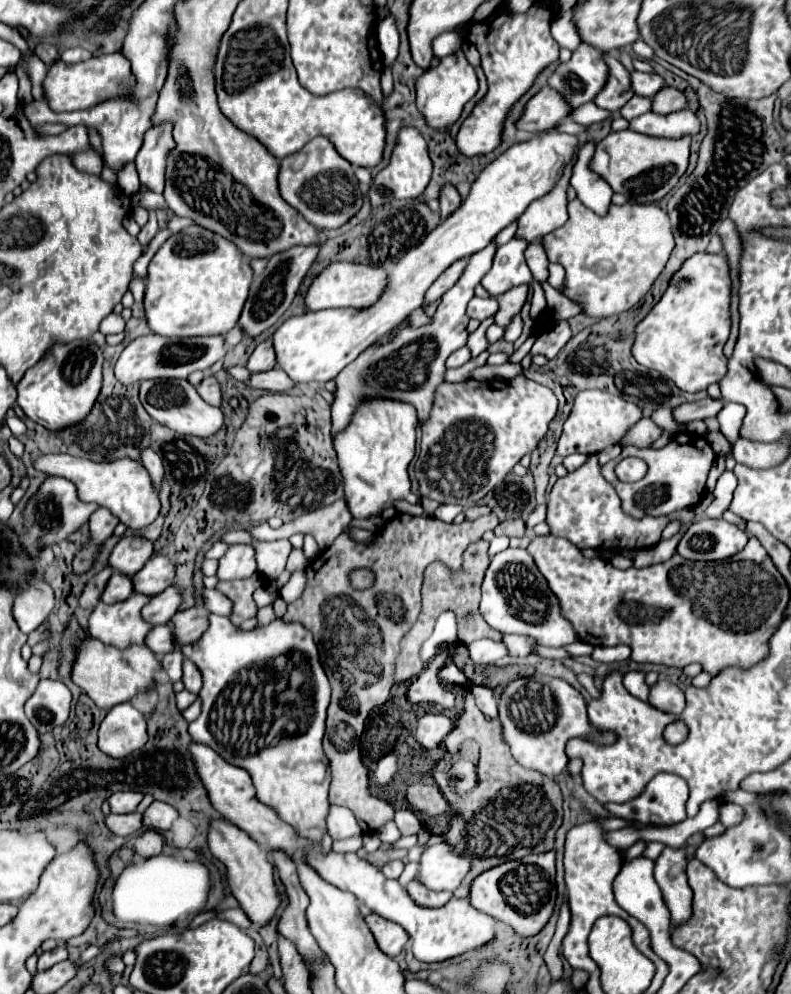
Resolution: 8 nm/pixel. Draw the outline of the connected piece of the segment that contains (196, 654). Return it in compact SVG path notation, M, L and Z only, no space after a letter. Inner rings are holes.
M210 613L204 635L194 643L184 645L182 653L198 665L204 679L198 693L202 701L200 717L188 725L192 741L212 747L228 763L246 769L252 777L260 803L274 807L278 817L298 831L298 837L320 845L326 833L326 815L330 807L330 767L322 751L330 683L320 665L318 647L310 631L306 631L300 623L282 623L282 619L274 619L262 629L238 631L228 617ZM276 735L284 737L276 743Z

